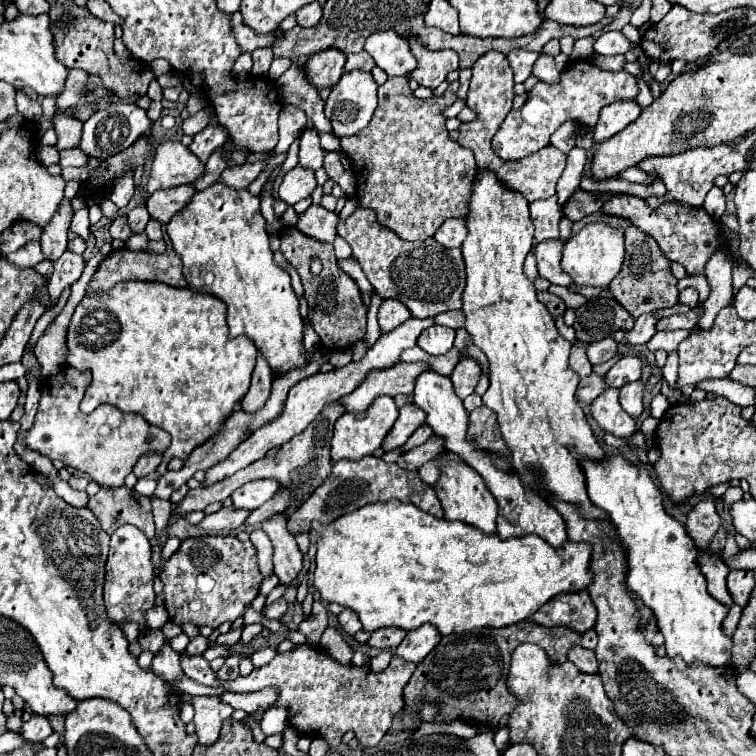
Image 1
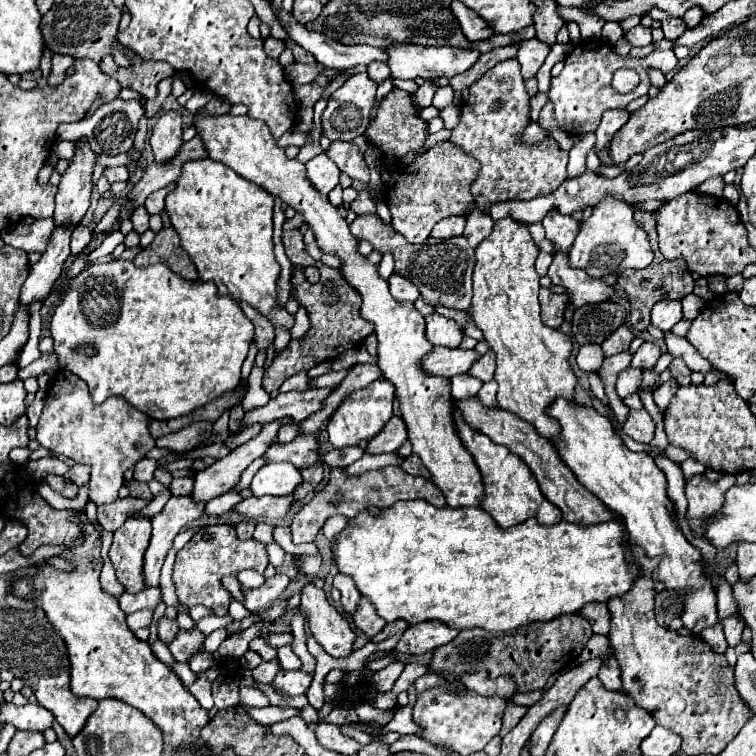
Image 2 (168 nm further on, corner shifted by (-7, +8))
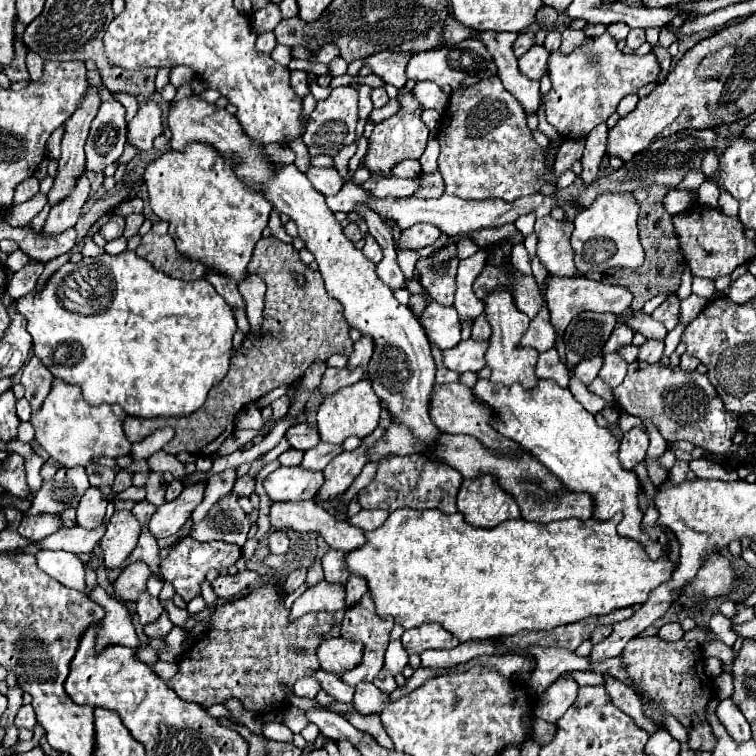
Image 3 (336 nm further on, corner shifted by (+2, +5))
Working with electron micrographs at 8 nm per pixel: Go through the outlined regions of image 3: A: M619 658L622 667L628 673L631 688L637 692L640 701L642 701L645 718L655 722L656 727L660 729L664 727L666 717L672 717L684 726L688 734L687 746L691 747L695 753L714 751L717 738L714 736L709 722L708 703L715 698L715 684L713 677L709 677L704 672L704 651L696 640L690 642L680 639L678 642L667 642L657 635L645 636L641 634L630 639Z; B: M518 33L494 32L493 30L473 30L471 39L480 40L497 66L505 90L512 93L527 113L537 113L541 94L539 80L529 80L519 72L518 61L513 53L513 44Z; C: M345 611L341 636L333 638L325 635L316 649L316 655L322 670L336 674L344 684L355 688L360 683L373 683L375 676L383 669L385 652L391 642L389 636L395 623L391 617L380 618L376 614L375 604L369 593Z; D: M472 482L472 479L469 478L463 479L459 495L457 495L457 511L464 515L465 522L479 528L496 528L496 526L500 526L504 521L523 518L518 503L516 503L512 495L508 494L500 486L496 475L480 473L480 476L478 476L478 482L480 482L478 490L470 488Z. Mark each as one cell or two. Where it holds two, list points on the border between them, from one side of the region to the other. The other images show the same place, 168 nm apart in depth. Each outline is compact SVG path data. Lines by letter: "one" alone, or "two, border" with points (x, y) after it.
A: one
B: one
C: two, border (340, 636), (358, 641), (362, 645), (361, 662), (340, 676)
D: one

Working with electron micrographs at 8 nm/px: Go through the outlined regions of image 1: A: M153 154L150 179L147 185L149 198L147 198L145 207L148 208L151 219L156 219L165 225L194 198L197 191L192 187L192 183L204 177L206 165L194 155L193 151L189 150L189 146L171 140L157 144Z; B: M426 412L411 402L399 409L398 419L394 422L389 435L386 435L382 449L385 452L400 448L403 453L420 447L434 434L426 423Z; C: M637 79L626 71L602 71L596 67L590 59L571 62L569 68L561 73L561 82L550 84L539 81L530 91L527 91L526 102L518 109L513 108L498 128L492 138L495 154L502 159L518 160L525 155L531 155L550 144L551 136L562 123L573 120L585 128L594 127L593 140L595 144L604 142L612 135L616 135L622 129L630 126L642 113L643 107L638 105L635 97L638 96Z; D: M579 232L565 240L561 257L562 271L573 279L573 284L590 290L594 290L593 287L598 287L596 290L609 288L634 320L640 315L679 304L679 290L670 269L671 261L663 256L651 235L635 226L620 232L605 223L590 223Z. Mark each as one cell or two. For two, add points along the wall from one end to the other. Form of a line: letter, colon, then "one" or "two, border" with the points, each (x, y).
A: two, border (191, 185), (180, 184), (171, 188), (158, 189), (149, 195)
B: two, border (425, 423), (401, 445), (401, 448)
C: two, border (634, 99), (622, 98), (606, 104), (599, 111), (594, 127)
D: two, border (623, 232), (624, 256), (619, 270), (608, 285), (609, 287)

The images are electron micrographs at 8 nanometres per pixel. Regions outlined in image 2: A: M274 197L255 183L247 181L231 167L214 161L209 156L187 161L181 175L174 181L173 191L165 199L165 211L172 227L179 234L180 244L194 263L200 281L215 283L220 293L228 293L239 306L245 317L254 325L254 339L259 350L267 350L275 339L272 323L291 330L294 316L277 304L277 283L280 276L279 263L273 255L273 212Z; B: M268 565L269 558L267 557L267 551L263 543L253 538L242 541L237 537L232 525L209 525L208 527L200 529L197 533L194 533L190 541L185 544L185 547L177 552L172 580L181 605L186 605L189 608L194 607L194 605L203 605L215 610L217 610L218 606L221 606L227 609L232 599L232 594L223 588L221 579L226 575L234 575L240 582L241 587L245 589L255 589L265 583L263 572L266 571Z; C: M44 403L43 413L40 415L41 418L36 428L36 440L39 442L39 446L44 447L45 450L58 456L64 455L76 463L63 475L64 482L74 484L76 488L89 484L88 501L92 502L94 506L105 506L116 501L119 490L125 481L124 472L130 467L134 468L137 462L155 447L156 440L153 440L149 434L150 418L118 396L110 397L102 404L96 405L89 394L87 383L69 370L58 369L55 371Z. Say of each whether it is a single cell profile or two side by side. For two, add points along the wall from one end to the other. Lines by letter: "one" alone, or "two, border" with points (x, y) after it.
A: two, border (239, 302), (242, 299), (262, 312), (272, 322)
B: two, border (262, 574), (256, 569), (244, 568), (236, 576)
C: two, border (76, 464), (85, 463), (90, 468), (89, 483)

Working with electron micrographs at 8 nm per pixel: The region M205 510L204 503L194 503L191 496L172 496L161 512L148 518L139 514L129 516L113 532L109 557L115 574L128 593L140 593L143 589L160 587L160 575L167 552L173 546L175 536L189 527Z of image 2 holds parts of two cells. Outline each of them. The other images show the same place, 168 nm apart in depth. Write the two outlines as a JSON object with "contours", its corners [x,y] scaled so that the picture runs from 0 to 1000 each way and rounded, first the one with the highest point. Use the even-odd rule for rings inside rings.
{"contours":[[[[228,656],[218,672],[201,685],[201,708],[188,743],[192,778],[212,776],[212,761],[221,730],[231,709],[250,697],[271,675],[270,665],[257,665],[253,656]]],[[[179,680],[164,688],[149,704],[144,737],[152,759],[169,784],[185,784],[192,778],[188,743],[201,708],[201,685]]]]}

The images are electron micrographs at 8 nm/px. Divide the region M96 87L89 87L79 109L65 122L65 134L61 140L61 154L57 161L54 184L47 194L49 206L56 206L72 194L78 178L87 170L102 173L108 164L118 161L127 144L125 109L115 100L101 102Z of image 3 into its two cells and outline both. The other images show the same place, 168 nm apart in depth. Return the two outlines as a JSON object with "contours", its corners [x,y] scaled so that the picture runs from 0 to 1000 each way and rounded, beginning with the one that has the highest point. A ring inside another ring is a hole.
{"contours":[[[[118,115],[104,144],[101,144],[101,148],[86,161],[86,177],[83,177],[81,185],[81,204],[75,213],[75,230],[71,235],[71,243],[65,257],[62,257],[66,274],[74,272],[74,270],[90,262],[91,257],[95,257],[103,235],[115,228],[112,218],[112,192],[122,157],[127,155],[127,149],[135,138],[132,130],[131,120],[127,115]]],[[[152,132],[135,135],[127,155],[122,157],[112,192],[114,225],[135,229],[143,217],[156,213],[168,190],[165,144]]]]}

